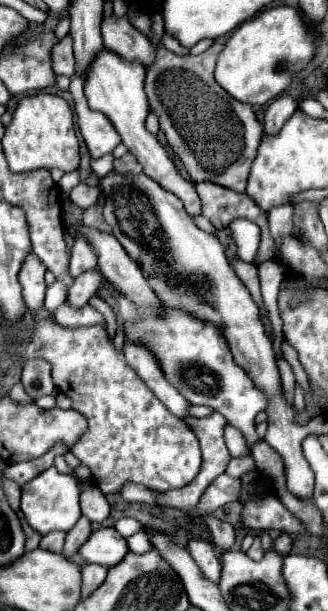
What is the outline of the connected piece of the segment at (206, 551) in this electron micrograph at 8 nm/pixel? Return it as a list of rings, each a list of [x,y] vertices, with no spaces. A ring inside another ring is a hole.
[[[188,538],[188,548],[190,548],[190,554],[192,558],[198,562],[198,566],[202,568],[204,576],[212,582],[218,582],[220,580],[220,560],[214,552],[214,544],[206,538]]]

